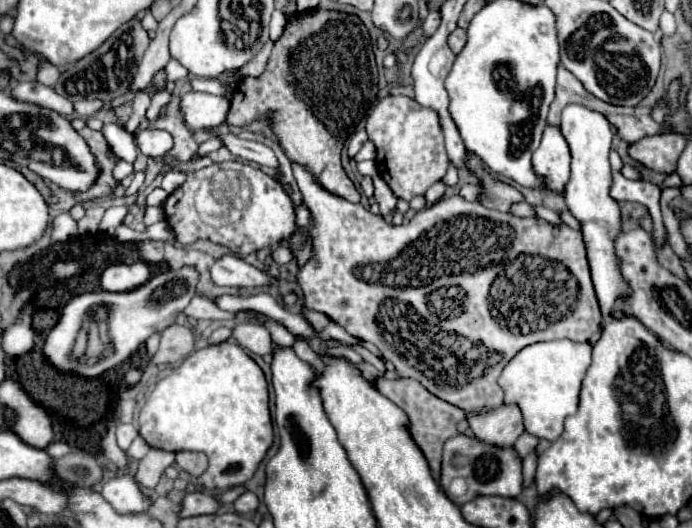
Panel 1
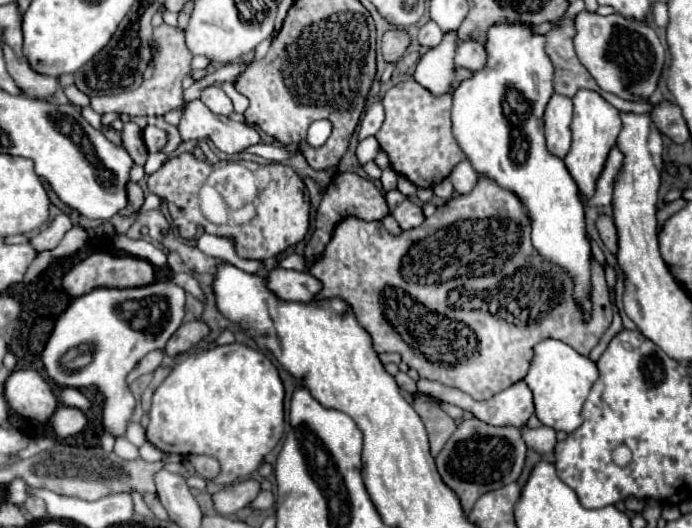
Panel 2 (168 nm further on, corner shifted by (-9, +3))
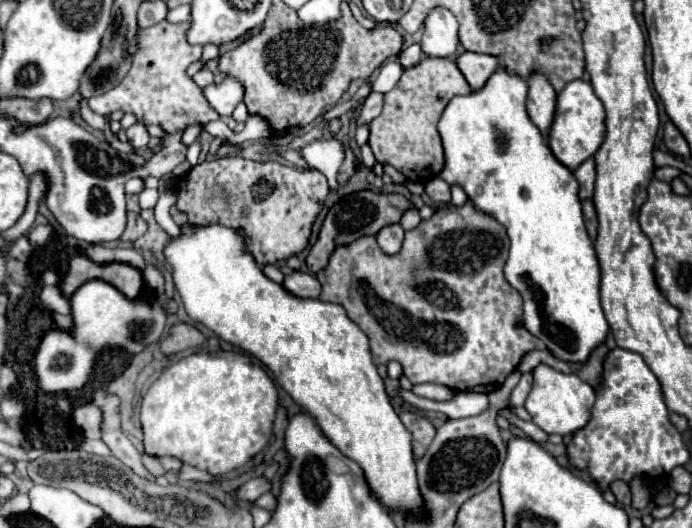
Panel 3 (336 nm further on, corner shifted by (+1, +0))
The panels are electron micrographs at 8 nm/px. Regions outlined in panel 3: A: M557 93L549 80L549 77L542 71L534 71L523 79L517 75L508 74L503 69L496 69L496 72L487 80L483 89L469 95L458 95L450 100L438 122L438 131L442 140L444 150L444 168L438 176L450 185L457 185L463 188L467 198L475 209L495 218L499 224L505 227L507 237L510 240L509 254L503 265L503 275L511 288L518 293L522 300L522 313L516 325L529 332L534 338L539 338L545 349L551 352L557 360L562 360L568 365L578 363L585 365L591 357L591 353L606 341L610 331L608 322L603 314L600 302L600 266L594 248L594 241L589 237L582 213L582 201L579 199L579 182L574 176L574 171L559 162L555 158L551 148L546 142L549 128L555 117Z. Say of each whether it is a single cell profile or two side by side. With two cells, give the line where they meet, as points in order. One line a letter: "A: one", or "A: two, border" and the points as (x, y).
A: two, border (526, 79), (526, 113), (545, 138)

